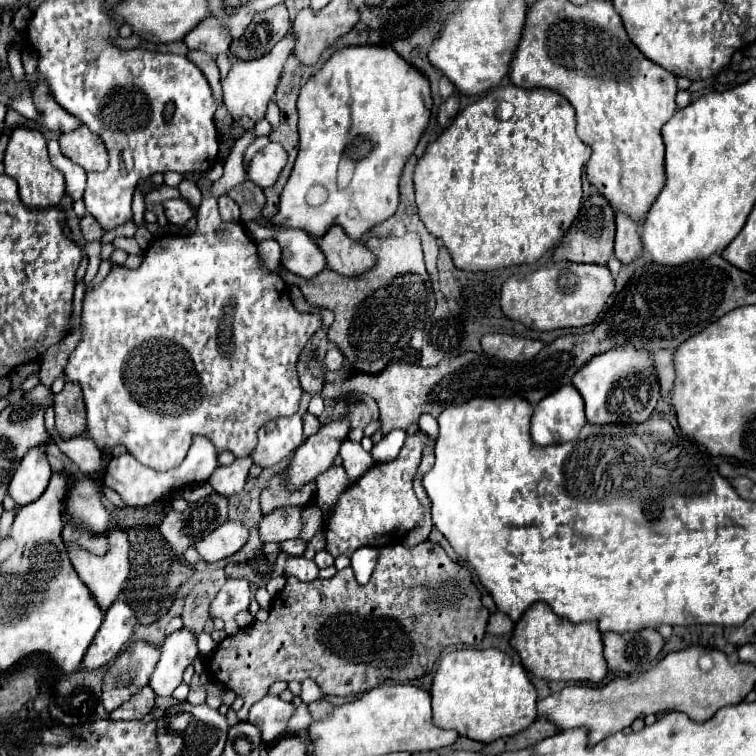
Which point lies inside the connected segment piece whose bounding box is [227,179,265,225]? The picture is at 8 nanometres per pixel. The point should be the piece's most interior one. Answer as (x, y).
(251, 200)

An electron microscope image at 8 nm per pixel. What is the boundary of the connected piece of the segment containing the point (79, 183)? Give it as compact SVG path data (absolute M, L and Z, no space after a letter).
M53 139L49 141L49 157L51 157L51 163L65 175L65 193L77 201L83 197L83 191L85 191L85 169L75 165L71 159L67 159L61 149L59 149L59 143Z

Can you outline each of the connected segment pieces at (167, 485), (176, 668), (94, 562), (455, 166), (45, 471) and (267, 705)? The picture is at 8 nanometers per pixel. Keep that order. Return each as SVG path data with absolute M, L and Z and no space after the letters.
M197 437L197 441L191 445L187 457L183 459L183 463L175 469L169 471L155 471L151 467L141 465L139 461L135 461L131 457L131 453L123 453L119 457L113 457L109 461L109 465L105 467L105 475L103 475L103 483L107 487L111 487L125 505L133 505L133 507L141 507L141 505L151 505L153 501L157 501L163 495L171 495L187 485L195 485L195 483L203 483L211 477L211 473L217 467L217 449L215 445L207 439L207 437Z
M187 629L171 633L161 645L161 659L151 675L149 685L159 697L171 697L183 681L185 669L199 655L197 635Z
M109 529L107 531L107 541L109 541L109 549L107 549L107 555L95 555L83 547L79 547L77 543L71 543L71 545L65 545L67 549L67 555L77 571L77 575L81 577L81 581L91 589L91 593L95 595L99 607L103 611L107 611L111 607L111 603L117 599L117 595L121 593L127 577L129 577L129 541L127 541L127 531L123 529Z
M515 85L497 87L487 93L487 97L475 101L467 109L463 109L455 121L427 147L425 155L419 159L415 171L413 171L413 183L415 183L415 203L417 203L417 215L427 227L427 231L441 239L447 247L449 255L453 257L453 263L457 269L465 271L495 271L505 269L511 265L523 265L523 263L535 263L555 247L555 243L569 231L571 223L575 221L579 209L581 209L581 175L583 167L589 161L591 149L577 137L575 131L575 109L571 103L561 97L559 93L553 93L549 89L519 89Z
M33 447L23 457L23 461L19 463L19 469L15 471L9 483L9 495L15 499L17 505L29 505L31 501L43 495L43 491L47 489L49 477L51 477L51 467L49 467L45 449Z
M265 695L249 711L249 723L261 727L265 743L279 739L287 731L287 721L295 713L295 705L279 699L277 695Z

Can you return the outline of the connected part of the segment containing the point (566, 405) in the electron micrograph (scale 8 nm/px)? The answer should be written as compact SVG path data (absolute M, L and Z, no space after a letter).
M573 385L559 387L535 407L531 419L533 441L541 447L573 441L587 423L583 409L583 397Z

